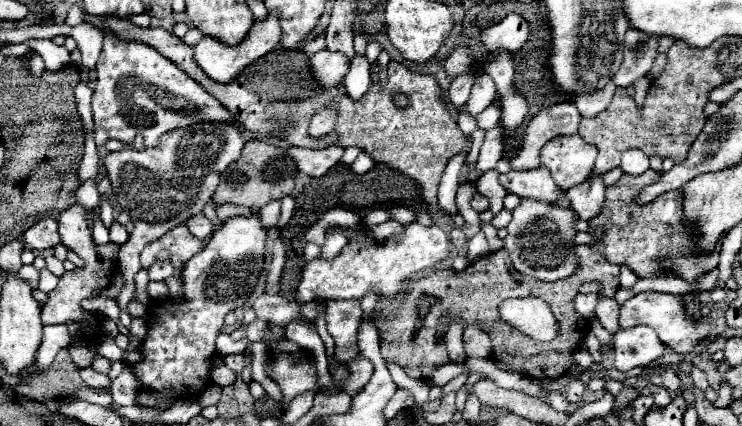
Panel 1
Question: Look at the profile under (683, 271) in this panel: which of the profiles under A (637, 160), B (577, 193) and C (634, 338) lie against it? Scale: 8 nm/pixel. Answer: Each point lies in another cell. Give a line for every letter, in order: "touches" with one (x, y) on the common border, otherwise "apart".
A: touches (636, 174)
B: touches (601, 206)
C: apart

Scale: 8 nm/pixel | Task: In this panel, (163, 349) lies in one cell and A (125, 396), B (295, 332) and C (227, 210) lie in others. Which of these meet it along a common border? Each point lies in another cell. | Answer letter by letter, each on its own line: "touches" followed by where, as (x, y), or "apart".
A: touches (139, 382)
B: apart
C: touches (237, 215)

